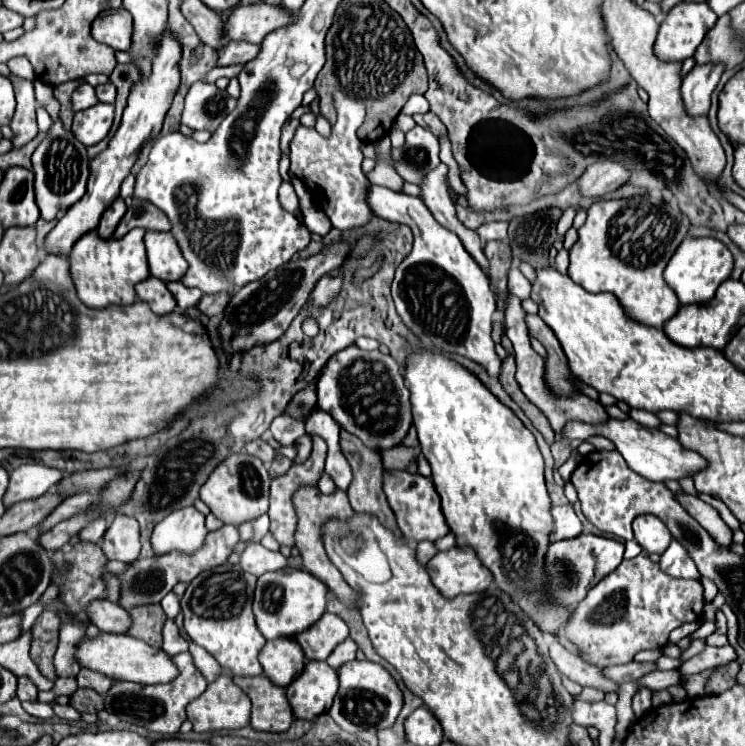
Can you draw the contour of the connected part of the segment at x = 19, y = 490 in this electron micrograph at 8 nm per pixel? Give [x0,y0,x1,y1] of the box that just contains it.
[3,464,65,508]

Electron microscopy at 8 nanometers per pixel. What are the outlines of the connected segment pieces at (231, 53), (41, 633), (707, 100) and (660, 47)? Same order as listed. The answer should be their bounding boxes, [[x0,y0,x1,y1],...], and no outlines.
[[219,42,261,66],[31,610,59,682],[681,62,725,116],[655,2,717,60]]

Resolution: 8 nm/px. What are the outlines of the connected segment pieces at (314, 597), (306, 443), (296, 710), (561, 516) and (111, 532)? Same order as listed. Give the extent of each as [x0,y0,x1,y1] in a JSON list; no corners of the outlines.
[[253,568,329,640],[293,434,311,464],[287,662,339,720],[551,504,583,540],[101,514,141,562]]

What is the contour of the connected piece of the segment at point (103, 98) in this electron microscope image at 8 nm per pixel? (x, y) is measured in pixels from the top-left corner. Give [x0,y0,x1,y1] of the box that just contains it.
[95,82,115,104]

